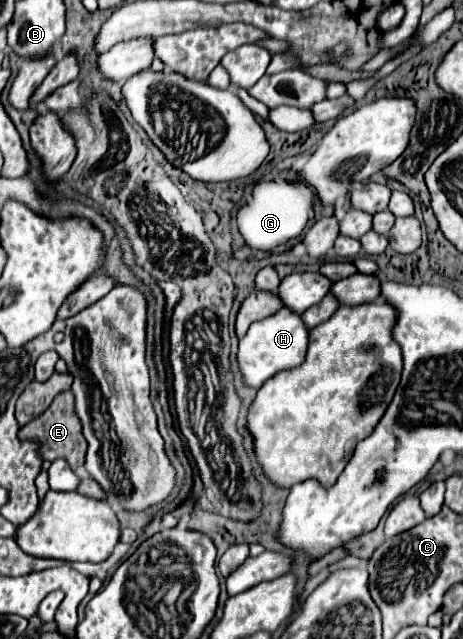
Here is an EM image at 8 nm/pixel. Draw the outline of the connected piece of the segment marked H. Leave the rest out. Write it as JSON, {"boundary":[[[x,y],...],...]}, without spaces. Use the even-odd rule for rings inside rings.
{"boundary":[[[282,308],[274,316],[254,322],[248,328],[246,336],[240,340],[238,356],[236,356],[244,386],[258,390],[276,372],[300,366],[304,362],[306,348],[308,348],[308,330],[304,328],[304,324],[296,312]]]}

